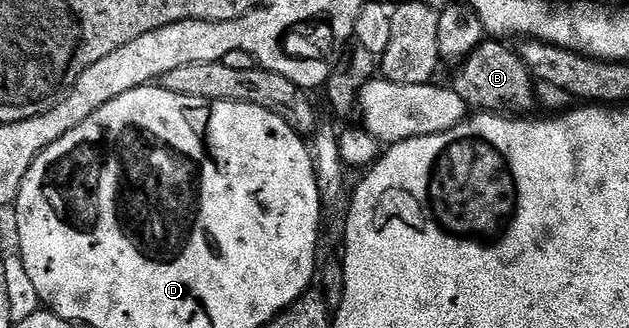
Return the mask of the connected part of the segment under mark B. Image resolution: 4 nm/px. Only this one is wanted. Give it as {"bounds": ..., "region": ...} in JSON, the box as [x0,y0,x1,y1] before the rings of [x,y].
{"bounds":[456,41,536,117],"region":[[[484,41],[477,50],[470,55],[469,59],[461,64],[462,72],[458,75],[456,90],[462,95],[463,100],[471,108],[482,113],[509,113],[518,117],[523,113],[530,113],[536,107],[536,83],[532,78],[530,70],[522,60],[521,54],[517,50],[509,51],[507,44],[502,41]]]}

